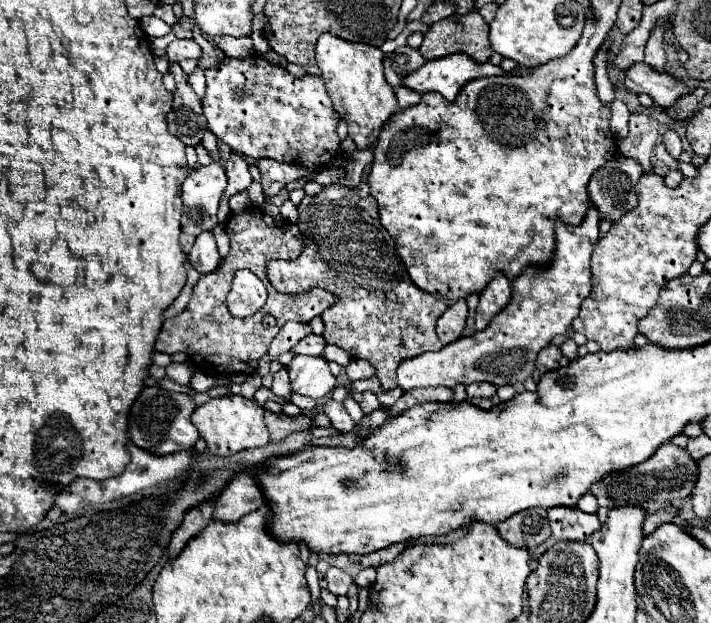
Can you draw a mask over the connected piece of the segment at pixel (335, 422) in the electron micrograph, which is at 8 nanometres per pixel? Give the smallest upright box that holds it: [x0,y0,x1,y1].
[326,400,356,432]

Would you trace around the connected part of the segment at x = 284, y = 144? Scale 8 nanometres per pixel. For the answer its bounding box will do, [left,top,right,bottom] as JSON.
[202,56,340,172]

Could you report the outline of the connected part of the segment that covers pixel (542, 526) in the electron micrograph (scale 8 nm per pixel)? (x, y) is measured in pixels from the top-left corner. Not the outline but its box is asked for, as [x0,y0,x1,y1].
[496,508,552,550]

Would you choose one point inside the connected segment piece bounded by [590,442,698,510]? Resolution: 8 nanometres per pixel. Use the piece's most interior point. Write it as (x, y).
(669, 475)

